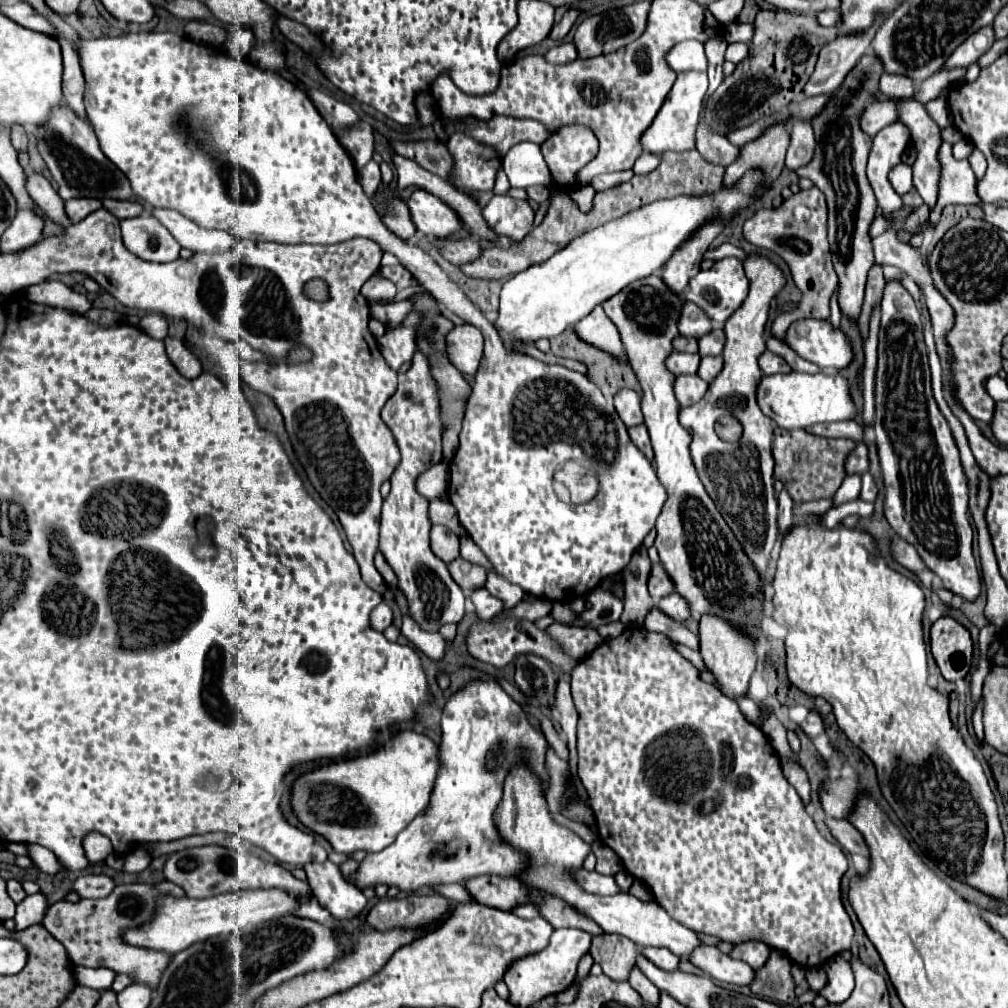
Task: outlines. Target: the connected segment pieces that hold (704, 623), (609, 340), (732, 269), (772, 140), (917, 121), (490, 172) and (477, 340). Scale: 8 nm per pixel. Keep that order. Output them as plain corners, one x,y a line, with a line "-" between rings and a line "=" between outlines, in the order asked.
702,615
700,619
700,653
704,663
718,679
718,687
730,699
738,695
746,695
750,675
756,667
756,643
742,631
742,627
734,627
734,623
726,623
726,619
718,619
716,615
=
598,305
590,315
586,315
578,325
576,325
576,333
580,335
580,339
584,339
586,343
608,351
612,355
624,357
624,347
620,341
620,335
614,327
614,323
606,317
602,305
=
726,257
726,259
720,259
716,261
710,269
704,269
700,271
688,285
688,291
686,291
686,299
696,303
698,307
704,309
704,313
712,319
712,323
716,327
722,327
728,317
744,303
744,299
748,297
748,289
750,287
750,281
744,273
744,267
742,267
742,261
736,259
736,257
=
774,123
774,127
768,127
758,139
754,139
754,143
748,143
746,147
740,149
738,159
726,169
724,185
736,183
752,167
762,167
768,173
770,181
776,179
784,169
788,145
790,145
788,123
=
911,98
906,105
902,103
900,107
900,119
904,125
910,127
912,145
916,149
916,161
912,165
914,187
920,197
930,207
934,207
942,179
942,163
938,159
938,151
942,145
940,127
930,119
922,103
=
454,133
446,145
454,159
454,169
450,171
448,181
456,189
492,191
500,165
500,157
494,153
494,149
464,133
=
460,325
454,327
448,335
446,335
446,345
448,345
448,355
450,361
464,373
464,375
474,375
480,359
482,359
482,351
484,351
484,337
482,333
474,327
474,325

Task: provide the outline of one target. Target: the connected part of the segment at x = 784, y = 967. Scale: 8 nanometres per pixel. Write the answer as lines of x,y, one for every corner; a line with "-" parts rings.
772,949
770,957
766,961
764,973
754,975
754,983
750,983
750,991
756,997
794,1003
796,1001
796,985
792,981
790,967
792,967
792,959
776,949

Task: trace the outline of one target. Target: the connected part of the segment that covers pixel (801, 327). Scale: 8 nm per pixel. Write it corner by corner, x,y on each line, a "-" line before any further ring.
798,319
786,331
784,341
820,369
840,371
854,359
850,337
840,327
834,327
830,319

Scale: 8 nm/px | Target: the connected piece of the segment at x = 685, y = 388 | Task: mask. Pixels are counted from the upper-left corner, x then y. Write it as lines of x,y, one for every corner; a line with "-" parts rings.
678,375
676,383
674,383
674,391
676,391
680,405
690,407
690,405
698,403
698,399
702,399
702,395
706,395
708,383
704,379
700,379
698,375

